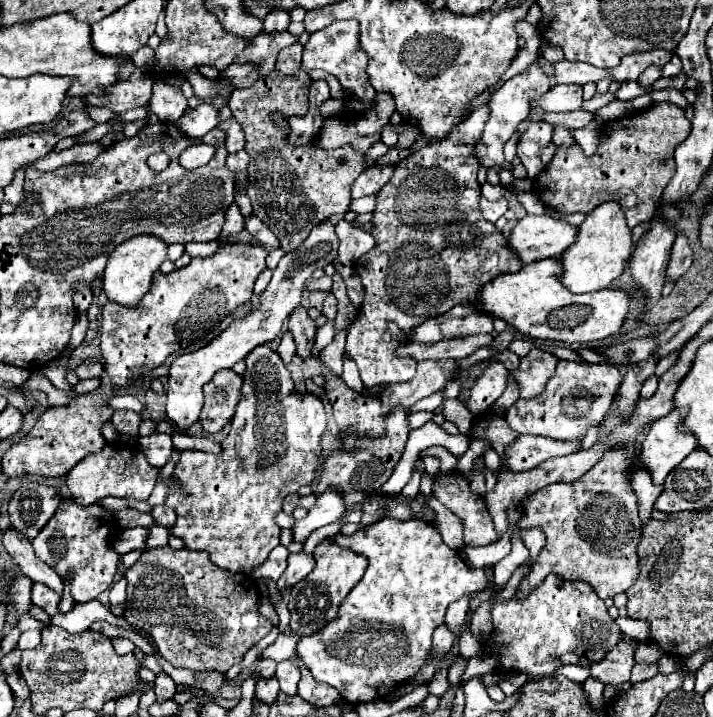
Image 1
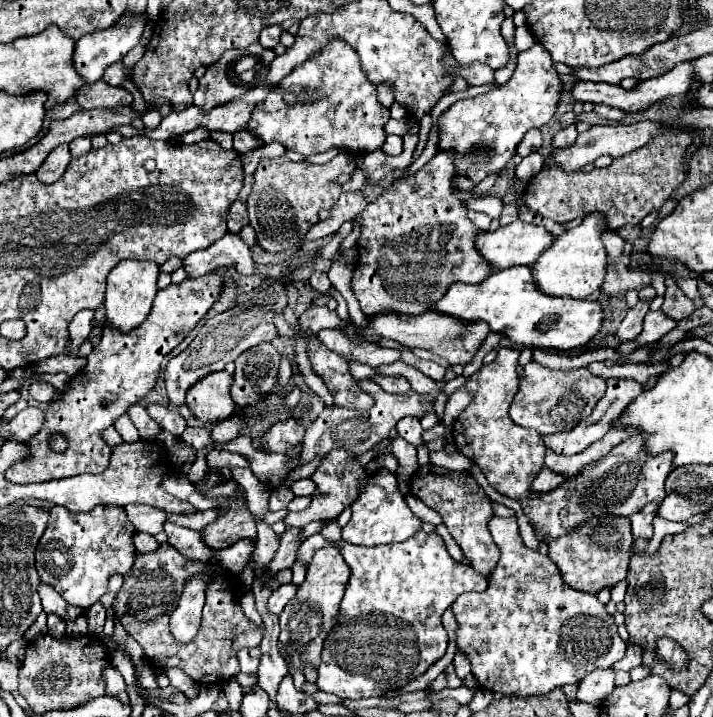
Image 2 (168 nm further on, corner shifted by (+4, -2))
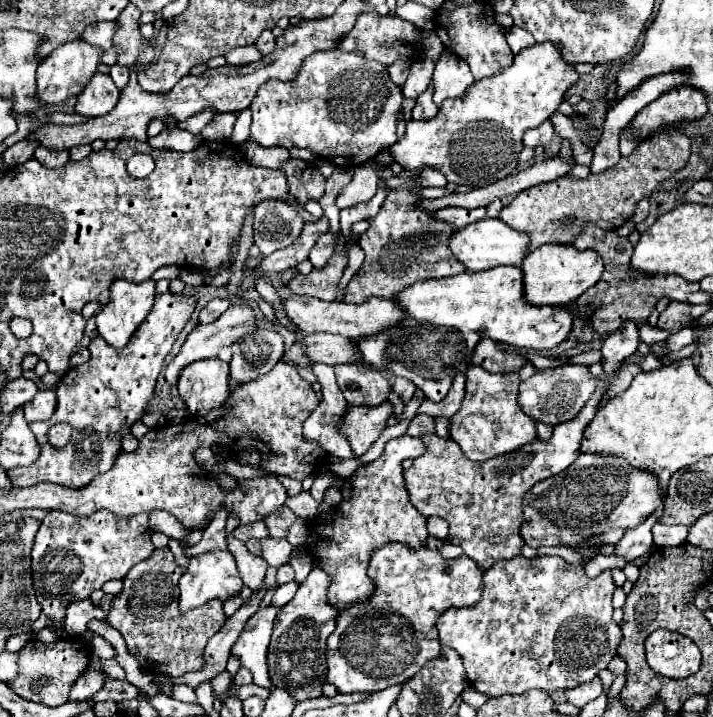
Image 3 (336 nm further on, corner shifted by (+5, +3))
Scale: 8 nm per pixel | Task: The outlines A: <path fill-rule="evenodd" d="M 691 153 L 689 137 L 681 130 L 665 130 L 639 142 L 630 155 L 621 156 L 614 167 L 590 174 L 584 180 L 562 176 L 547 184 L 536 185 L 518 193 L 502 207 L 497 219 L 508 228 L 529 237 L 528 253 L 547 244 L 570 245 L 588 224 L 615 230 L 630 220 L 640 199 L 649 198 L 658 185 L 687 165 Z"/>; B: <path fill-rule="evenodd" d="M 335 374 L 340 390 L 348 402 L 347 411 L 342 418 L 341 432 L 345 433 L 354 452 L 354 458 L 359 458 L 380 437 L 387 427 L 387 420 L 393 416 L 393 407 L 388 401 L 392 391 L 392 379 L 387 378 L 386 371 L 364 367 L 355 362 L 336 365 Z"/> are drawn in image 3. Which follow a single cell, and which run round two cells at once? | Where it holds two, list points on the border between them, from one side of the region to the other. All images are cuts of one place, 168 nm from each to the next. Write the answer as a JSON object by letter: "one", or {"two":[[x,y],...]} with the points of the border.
{"A":"one","B":{"two":[[387,401],[375,406],[348,405]]}}

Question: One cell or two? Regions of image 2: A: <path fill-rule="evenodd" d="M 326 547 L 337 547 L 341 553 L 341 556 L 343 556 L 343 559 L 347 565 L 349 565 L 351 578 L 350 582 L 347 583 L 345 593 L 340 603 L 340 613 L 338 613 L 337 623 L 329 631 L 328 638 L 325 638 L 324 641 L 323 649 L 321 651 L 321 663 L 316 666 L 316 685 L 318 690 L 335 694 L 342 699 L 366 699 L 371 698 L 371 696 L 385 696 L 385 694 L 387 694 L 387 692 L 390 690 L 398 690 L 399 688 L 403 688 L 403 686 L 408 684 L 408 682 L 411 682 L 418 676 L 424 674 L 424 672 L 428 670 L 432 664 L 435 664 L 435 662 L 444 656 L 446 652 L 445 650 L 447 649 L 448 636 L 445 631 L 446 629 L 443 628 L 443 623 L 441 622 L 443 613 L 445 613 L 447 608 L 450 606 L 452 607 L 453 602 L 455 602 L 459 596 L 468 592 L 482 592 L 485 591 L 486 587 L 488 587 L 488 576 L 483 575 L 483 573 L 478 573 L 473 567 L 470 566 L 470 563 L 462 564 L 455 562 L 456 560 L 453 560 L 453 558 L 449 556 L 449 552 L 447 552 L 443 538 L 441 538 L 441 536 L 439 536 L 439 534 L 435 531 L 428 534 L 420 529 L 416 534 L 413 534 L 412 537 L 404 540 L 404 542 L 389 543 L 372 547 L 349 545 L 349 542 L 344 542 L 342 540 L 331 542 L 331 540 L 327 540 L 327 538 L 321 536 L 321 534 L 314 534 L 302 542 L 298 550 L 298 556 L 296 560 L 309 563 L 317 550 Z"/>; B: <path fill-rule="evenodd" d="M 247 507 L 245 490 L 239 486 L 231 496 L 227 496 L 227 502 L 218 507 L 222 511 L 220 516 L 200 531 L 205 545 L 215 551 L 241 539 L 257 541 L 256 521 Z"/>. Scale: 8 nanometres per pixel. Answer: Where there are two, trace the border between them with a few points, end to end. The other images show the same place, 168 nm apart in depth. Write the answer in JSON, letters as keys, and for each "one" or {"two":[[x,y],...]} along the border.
{"A":"one","B":"one"}

